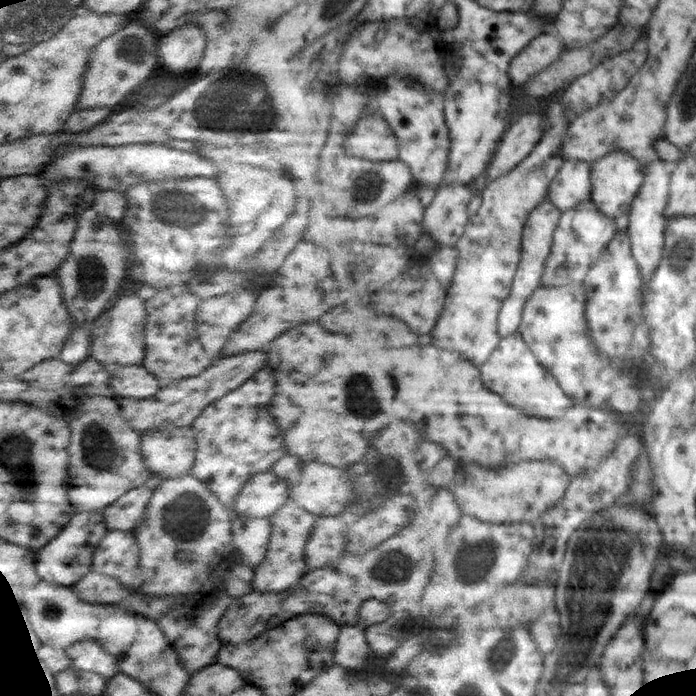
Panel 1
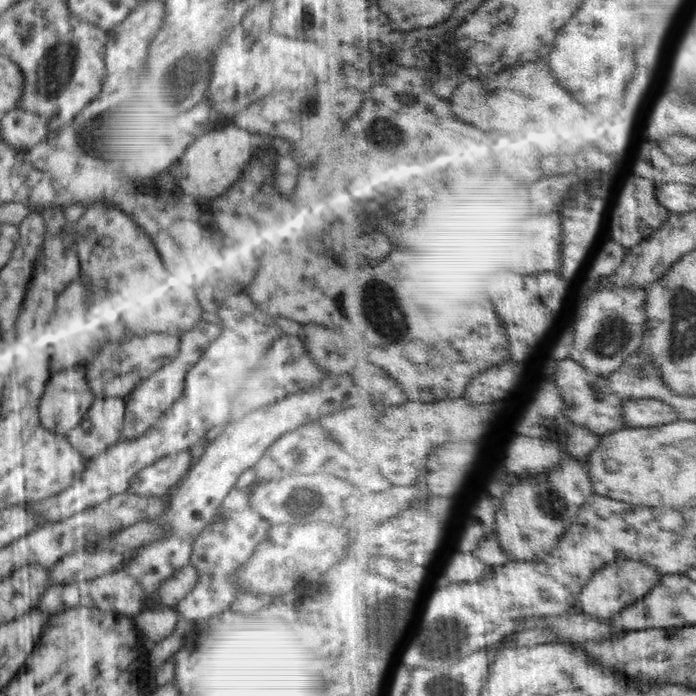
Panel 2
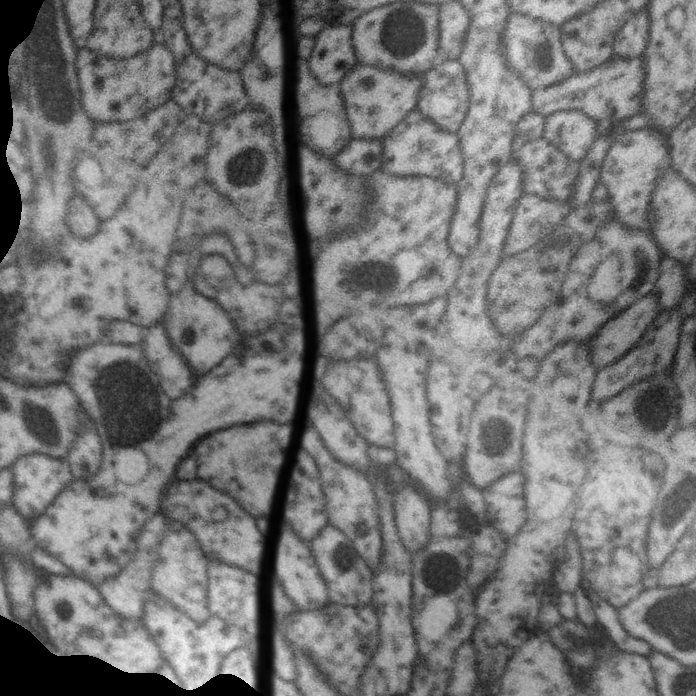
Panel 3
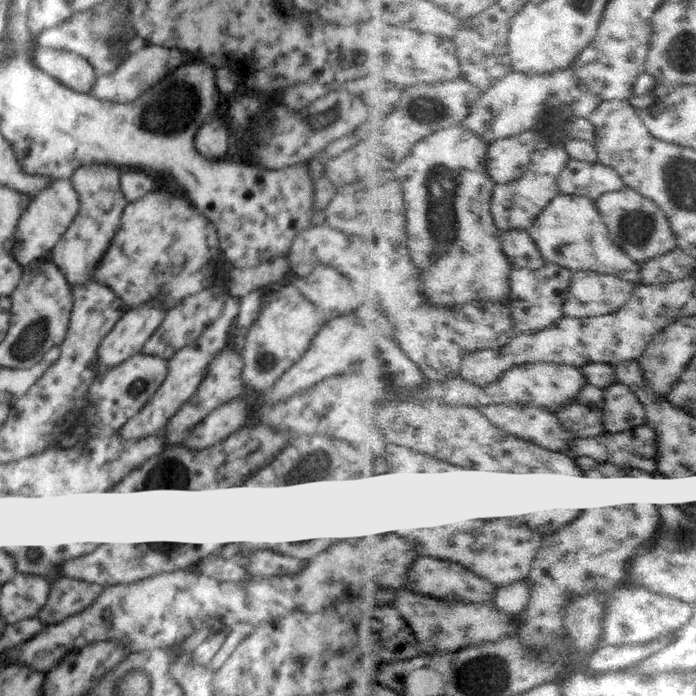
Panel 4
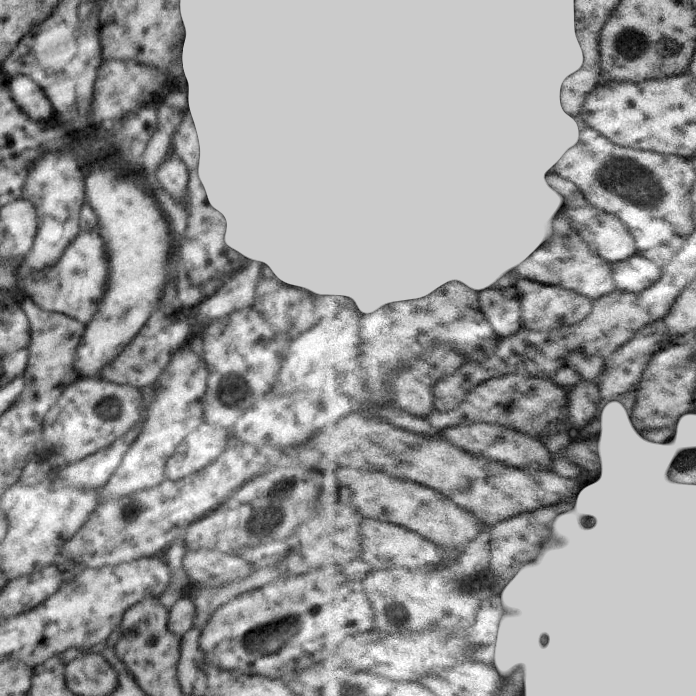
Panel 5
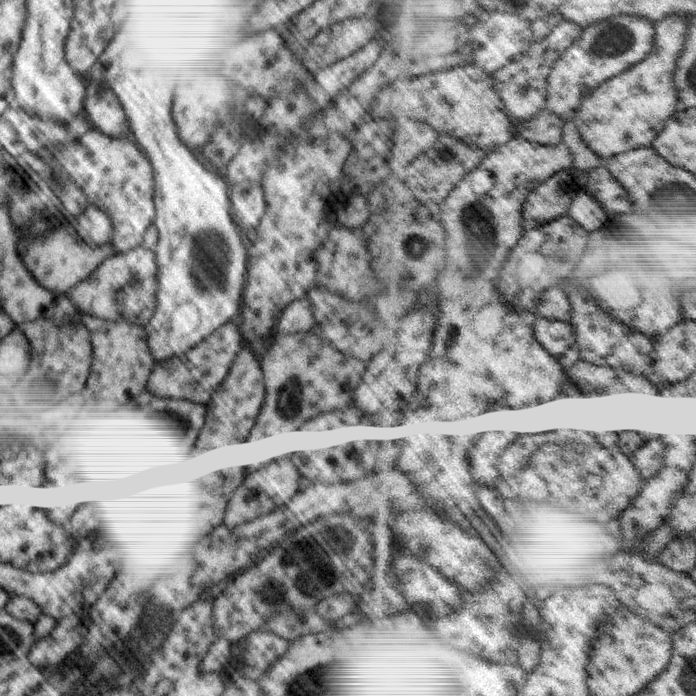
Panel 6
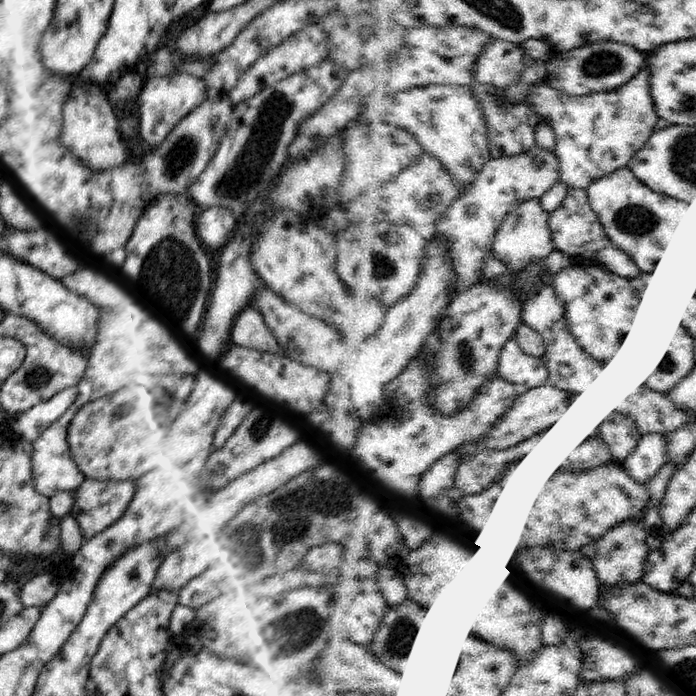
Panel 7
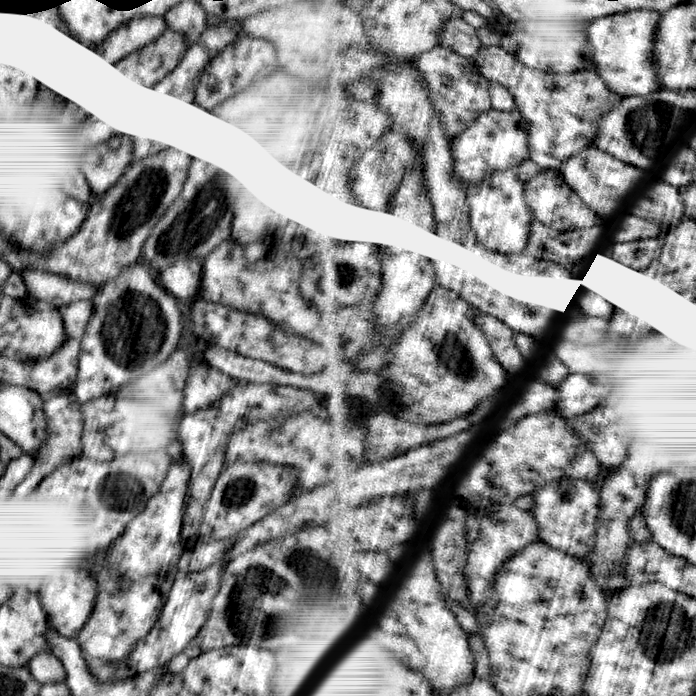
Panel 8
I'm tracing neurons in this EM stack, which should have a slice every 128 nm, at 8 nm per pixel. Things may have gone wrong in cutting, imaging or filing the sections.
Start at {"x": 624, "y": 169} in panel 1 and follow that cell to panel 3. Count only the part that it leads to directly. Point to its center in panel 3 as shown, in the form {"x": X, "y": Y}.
{"x": 297, "y": 570}

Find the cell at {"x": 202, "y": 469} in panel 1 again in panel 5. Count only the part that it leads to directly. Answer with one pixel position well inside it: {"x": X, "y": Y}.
{"x": 504, "y": 308}

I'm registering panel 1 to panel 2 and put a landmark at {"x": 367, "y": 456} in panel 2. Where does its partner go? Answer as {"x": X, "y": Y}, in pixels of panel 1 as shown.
{"x": 332, "y": 250}

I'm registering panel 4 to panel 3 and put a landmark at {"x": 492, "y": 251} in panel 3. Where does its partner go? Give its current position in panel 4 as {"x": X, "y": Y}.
{"x": 474, "y": 394}

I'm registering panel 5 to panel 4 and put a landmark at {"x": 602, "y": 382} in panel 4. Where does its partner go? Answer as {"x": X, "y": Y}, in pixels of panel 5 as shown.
{"x": 562, "y": 388}

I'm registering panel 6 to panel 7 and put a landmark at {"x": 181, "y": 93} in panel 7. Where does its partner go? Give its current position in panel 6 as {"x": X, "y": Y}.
{"x": 212, "y": 90}

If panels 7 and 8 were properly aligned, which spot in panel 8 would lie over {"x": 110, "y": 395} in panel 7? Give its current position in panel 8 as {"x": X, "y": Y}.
{"x": 57, "y": 469}

